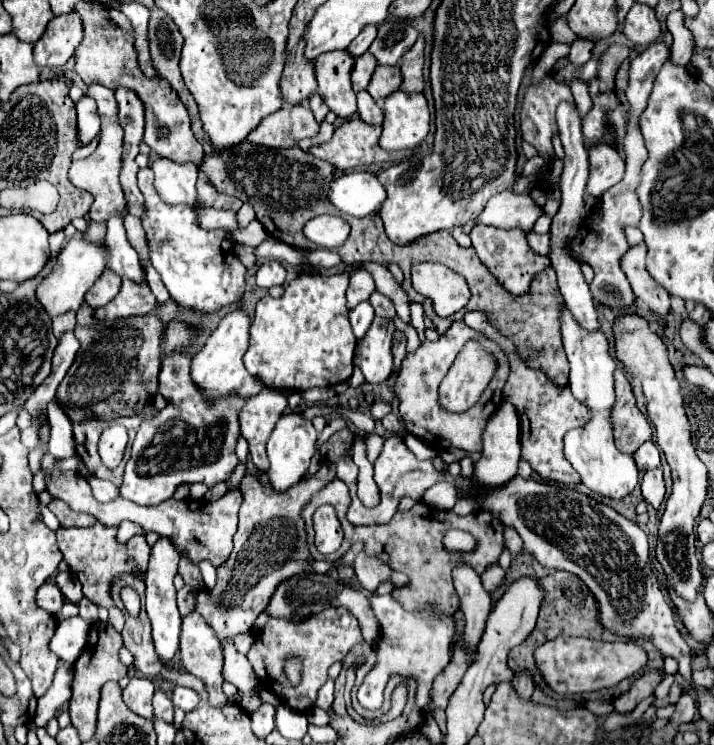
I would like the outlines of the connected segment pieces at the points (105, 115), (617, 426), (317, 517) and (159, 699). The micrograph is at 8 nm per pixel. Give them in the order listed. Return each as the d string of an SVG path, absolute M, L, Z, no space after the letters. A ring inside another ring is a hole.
M90 86L88 96L94 98L98 104L98 114L102 120L102 134L100 134L98 148L88 158L76 160L72 164L68 176L70 176L72 184L88 190L94 196L94 204L88 212L90 220L92 222L106 222L112 216L126 214L126 198L124 198L120 182L118 182L118 174L120 174L120 166L122 166L122 136L124 136L124 132L118 124L118 106L114 100L114 92L104 86Z
M618 368L614 372L616 404L612 406L612 430L616 448L624 454L634 454L638 446L652 438L652 428L646 416L638 410L632 388L624 372Z
M331 505L320 506L313 515L314 532L316 532L316 548L322 554L330 554L340 548L344 539L334 507Z
M158 690L154 694L152 706L154 706L154 718L160 718L160 720L164 720L168 724L172 722L172 718L174 718L174 706L172 706L172 702L168 700L168 696L164 692Z

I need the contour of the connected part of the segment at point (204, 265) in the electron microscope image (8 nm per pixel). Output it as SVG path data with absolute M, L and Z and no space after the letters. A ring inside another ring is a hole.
M142 168L138 172L138 188L144 196L144 214L140 216L146 234L146 244L150 250L150 262L162 276L172 300L182 306L190 306L198 312L214 312L244 294L244 272L242 262L232 254L232 234L228 230L204 230L198 224L196 210L216 208L216 210L240 210L242 202L238 198L220 194L202 176L198 178L196 206L172 206L160 200L154 188L152 168Z

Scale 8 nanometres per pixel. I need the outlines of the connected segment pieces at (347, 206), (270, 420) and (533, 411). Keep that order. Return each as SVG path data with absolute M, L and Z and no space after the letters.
M354 170L332 178L326 202L350 216L368 216L380 210L384 202L384 188L372 172Z
M264 388L260 394L252 396L240 410L240 432L248 440L250 458L260 472L268 472L266 440L286 406L288 400L280 392Z
M480 310L466 312L464 322L468 326L484 332L486 336L490 336L490 340L496 340L498 344L502 344L504 352L508 352L510 378L504 386L504 398L506 398L506 402L512 402L516 406L516 410L520 410L520 412L524 408L524 420L528 420L528 430L522 430L522 458L526 458L530 462L532 470L538 472L538 476L546 482L556 482L556 484L564 484L564 486L580 484L582 482L580 476L570 466L570 462L564 458L562 438L568 430L588 424L588 418L590 418L588 406L584 406L582 402L572 398L572 392L568 390L568 386L556 386L542 370L532 370L516 354L512 342L488 322L486 314L480 314Z

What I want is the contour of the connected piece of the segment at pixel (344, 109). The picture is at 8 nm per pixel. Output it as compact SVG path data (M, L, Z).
M332 50L316 58L318 94L338 118L348 118L356 112L356 94L350 84L350 72L354 66L348 50Z

